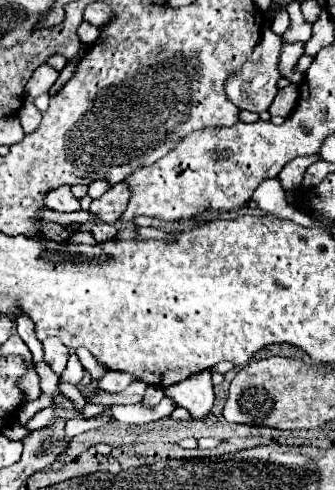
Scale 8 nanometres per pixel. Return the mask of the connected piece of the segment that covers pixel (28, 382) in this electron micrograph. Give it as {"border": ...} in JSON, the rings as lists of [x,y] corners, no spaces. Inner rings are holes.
{"border":[[[27,370],[25,376],[19,382],[19,390],[23,392],[25,400],[37,400],[41,396],[41,386],[39,386],[39,376],[33,370]]]}

